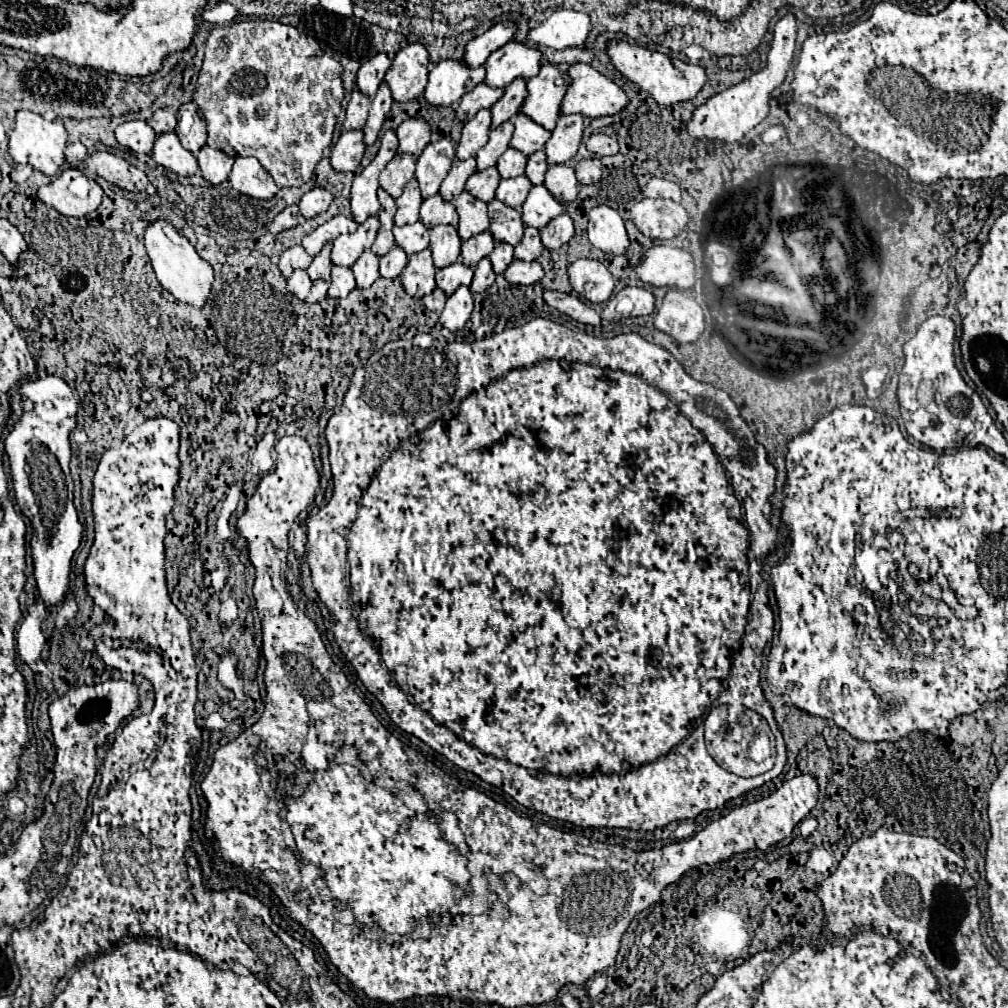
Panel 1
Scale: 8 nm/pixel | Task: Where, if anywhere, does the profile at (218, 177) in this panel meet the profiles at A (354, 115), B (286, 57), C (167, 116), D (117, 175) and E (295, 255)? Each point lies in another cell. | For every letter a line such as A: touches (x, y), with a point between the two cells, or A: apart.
A: apart
B: touches (220, 150)
C: apart
D: apart
E: apart

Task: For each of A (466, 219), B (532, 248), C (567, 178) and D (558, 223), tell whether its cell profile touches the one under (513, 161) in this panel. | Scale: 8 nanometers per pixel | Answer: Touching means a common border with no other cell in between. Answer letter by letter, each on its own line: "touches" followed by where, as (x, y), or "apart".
A: apart
B: apart
C: apart
D: apart

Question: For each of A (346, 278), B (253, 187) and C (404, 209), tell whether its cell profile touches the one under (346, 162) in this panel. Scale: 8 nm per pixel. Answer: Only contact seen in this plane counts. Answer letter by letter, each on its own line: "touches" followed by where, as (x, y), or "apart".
A: apart
B: apart
C: apart

